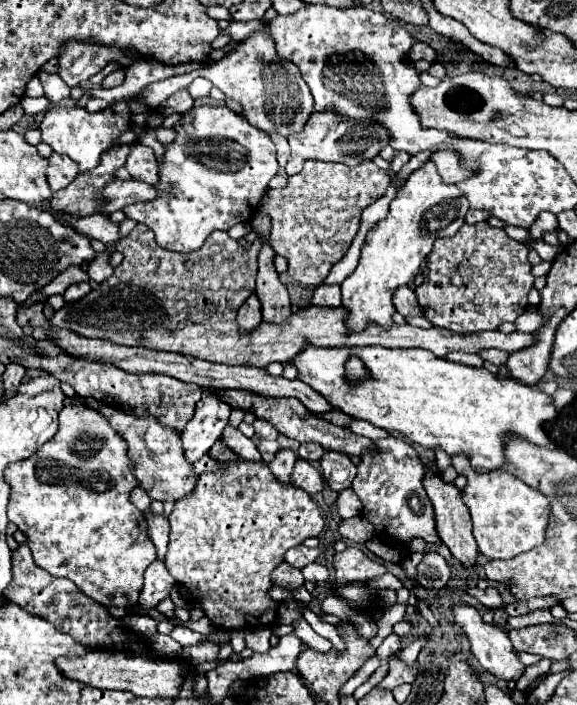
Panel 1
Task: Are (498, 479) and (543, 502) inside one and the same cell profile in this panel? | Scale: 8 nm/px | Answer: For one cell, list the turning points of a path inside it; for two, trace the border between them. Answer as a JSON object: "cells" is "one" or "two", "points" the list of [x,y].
{"cells":"one","points":[[521,487]]}

